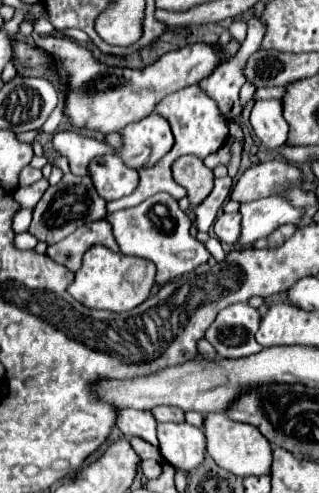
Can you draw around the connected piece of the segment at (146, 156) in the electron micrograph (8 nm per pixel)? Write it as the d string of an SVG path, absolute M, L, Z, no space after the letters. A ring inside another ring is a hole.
M152 113L138 123L128 125L120 131L124 137L124 147L116 151L126 165L134 169L152 167L172 149L172 131L164 117Z

